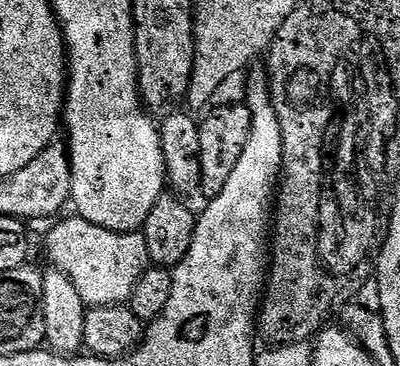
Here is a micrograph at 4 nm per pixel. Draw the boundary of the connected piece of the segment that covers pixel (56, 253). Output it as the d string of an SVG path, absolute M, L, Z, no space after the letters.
M72 214L69 220L61 219L48 232L48 260L53 269L61 272L73 283L75 290L81 295L82 302L88 308L114 307L127 305L134 294L134 286L138 286L138 278L142 278L145 268L149 267L148 251L144 237L139 231L111 232L102 226L94 226L82 217Z

